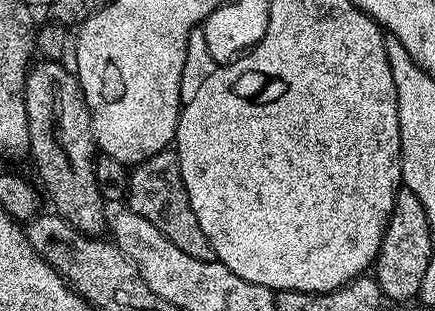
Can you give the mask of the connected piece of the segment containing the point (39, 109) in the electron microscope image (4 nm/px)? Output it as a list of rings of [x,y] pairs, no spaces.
[[[64,63],[39,64],[25,83],[31,161],[41,175],[48,203],[53,203],[52,211],[85,236],[100,237],[107,228],[107,201],[97,180],[99,149],[81,83],[70,69],[65,69]]]

